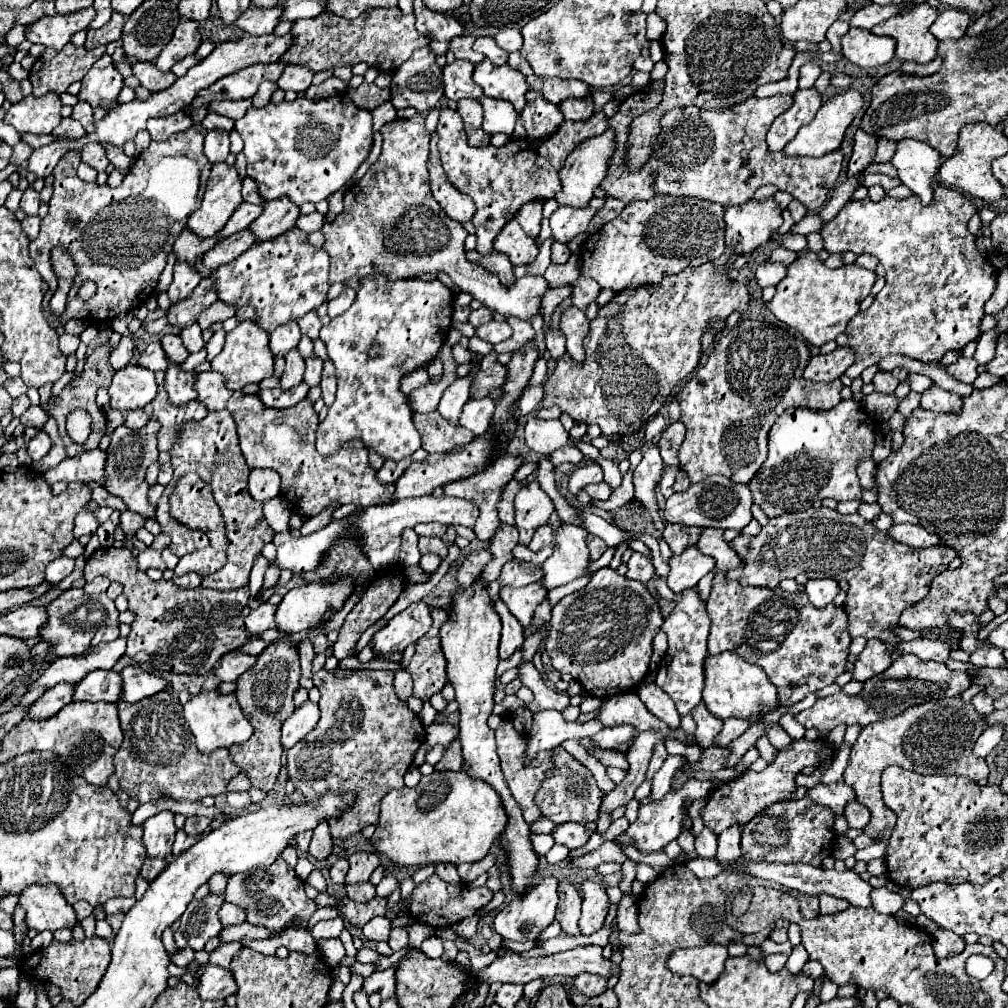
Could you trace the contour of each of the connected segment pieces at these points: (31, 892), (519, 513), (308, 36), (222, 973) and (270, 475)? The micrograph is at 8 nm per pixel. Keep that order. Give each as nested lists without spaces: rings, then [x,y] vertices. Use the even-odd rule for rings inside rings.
[[[30,885],[20,895],[20,907],[26,911],[26,923],[36,931],[74,929],[78,923],[72,905],[66,903],[58,885]]]
[[[536,481],[520,489],[516,497],[516,529],[520,533],[520,545],[528,545],[534,531],[540,525],[546,525],[552,513],[554,503]]]
[[[398,7],[392,9],[372,9],[356,19],[344,19],[330,11],[322,17],[296,21],[292,27],[292,47],[284,53],[282,61],[288,65],[304,65],[312,71],[326,71],[332,67],[352,67],[356,63],[366,63],[378,71],[398,69],[418,47],[428,45],[428,37],[416,31],[414,15],[404,15]]]
[[[208,963],[204,967],[202,977],[198,979],[198,993],[202,999],[212,999],[212,1001],[226,999],[226,997],[234,995],[236,989],[238,987],[236,987],[232,971],[212,965],[212,963]]]
[[[252,469],[248,477],[248,491],[256,501],[268,501],[280,495],[278,473],[272,469]]]

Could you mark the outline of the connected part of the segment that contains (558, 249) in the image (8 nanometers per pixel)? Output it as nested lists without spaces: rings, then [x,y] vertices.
[[[554,241],[554,243],[552,243],[552,263],[566,263],[568,257],[570,257],[568,245]]]

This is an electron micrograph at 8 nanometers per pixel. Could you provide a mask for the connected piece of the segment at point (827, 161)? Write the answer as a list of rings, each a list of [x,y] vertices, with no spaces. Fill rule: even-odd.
[[[656,81],[652,91],[638,91],[624,99],[620,103],[618,113],[608,119],[610,129],[616,131],[618,147],[610,161],[608,175],[602,181],[602,189],[612,193],[610,197],[620,199],[624,203],[634,199],[652,199],[658,193],[676,195],[676,197],[698,197],[708,199],[720,205],[740,205],[746,203],[754,191],[766,183],[778,185],[780,191],[790,193],[794,199],[798,199],[808,211],[818,211],[826,199],[832,187],[836,187],[838,173],[842,169],[842,151],[830,151],[822,157],[786,157],[782,151],[772,153],[766,145],[766,133],[772,125],[772,121],[788,111],[792,107],[794,97],[792,95],[772,95],[766,99],[750,97],[734,107],[722,107],[722,109],[708,109],[708,113],[698,115],[698,125],[692,123],[688,129],[688,121],[678,127],[678,133],[660,133],[656,139],[656,147],[650,155],[650,159],[642,165],[640,171],[632,173],[624,169],[624,151],[628,147],[628,135],[630,135],[630,123],[646,113],[658,107],[662,101],[662,89],[664,83]]]

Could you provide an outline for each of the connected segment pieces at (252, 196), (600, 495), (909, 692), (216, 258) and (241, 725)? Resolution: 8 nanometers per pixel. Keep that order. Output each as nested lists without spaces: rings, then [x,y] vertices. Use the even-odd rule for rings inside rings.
[[[245,177],[243,179],[241,192],[243,199],[246,202],[256,205],[262,205],[262,203],[264,203],[264,199],[262,199],[258,193],[256,181],[250,179],[250,177]]]
[[[605,481],[597,484],[588,484],[587,486],[585,486],[584,490],[592,499],[602,501],[607,500],[613,491],[613,489]]]
[[[904,655],[904,657],[898,657],[884,673],[868,679],[864,683],[864,689],[858,695],[850,697],[846,693],[838,693],[838,695],[822,697],[816,701],[814,707],[798,713],[796,721],[802,723],[806,729],[816,727],[818,731],[832,731],[840,723],[844,725],[858,723],[864,727],[882,717],[894,717],[912,705],[920,705],[932,699],[942,699],[942,697],[956,697],[968,687],[970,687],[968,673],[950,671],[944,663],[922,661],[914,655]]]
[[[250,229],[238,231],[238,233],[230,235],[228,239],[218,241],[216,247],[204,255],[204,265],[214,271],[218,265],[234,261],[240,253],[244,253],[246,249],[250,249],[254,245],[254,241],[256,239],[254,239],[254,233]]]
[[[200,691],[184,705],[184,717],[190,725],[190,731],[196,739],[196,747],[200,753],[212,753],[214,749],[248,741],[252,733],[252,725],[244,717],[234,693],[224,695],[220,691]]]

